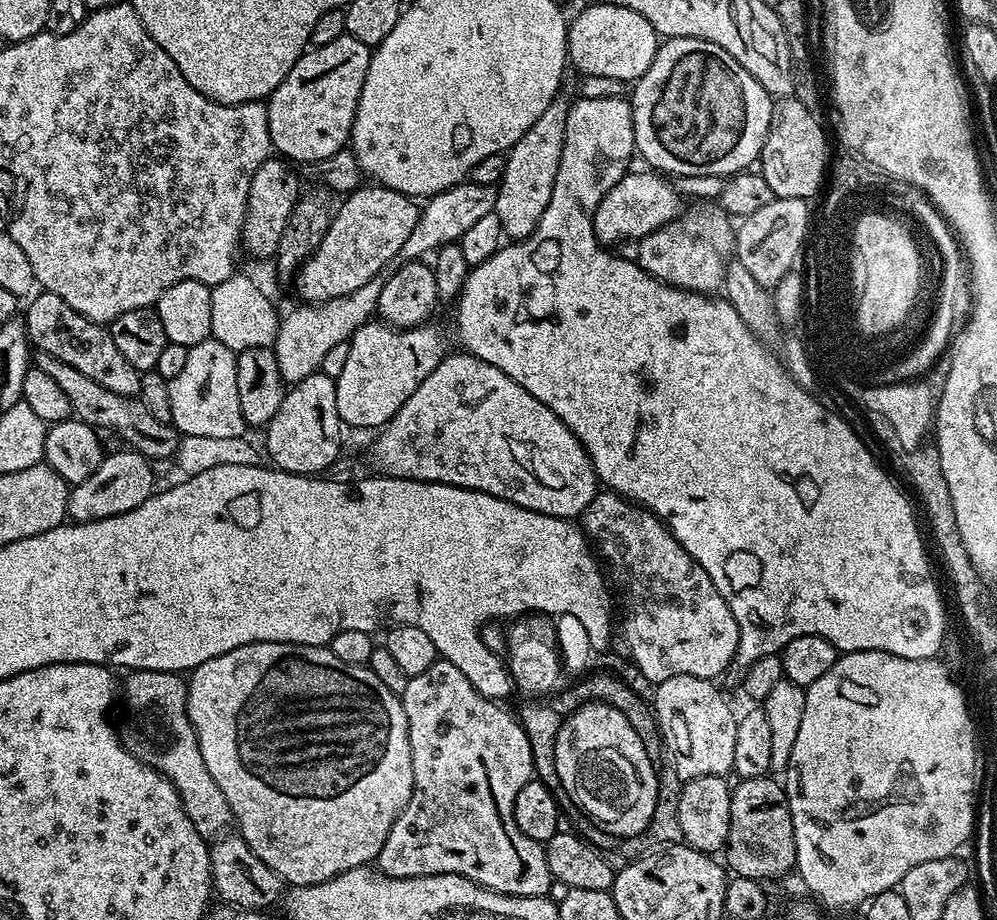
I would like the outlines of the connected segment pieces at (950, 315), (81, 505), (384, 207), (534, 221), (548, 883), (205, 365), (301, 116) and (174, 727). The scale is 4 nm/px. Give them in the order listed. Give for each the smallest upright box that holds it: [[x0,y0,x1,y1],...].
[[875,190,972,385],[68,451,157,524],[294,186,421,304],[495,94,570,241],[378,658,554,896],[168,339,247,438],[266,34,372,166],[119,670,233,841]]

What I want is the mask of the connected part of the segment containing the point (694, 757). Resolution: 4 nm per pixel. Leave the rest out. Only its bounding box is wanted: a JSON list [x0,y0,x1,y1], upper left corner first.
[654,676,737,780]

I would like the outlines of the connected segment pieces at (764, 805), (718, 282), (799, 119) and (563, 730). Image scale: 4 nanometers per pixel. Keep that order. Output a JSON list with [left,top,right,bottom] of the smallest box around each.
[[726,775,796,882],[634,202,736,294],[758,98,830,200],[553,702,659,838]]

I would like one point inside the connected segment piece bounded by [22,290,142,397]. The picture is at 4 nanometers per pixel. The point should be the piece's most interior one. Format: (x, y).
(54, 328)

